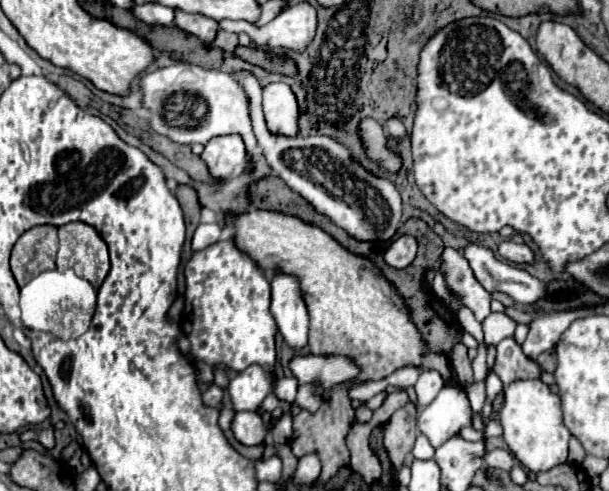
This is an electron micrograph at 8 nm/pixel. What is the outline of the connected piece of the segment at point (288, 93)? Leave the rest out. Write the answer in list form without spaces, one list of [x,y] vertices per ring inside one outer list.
[[[269,83],[263,89],[263,113],[273,135],[299,135],[299,105],[287,83]]]

